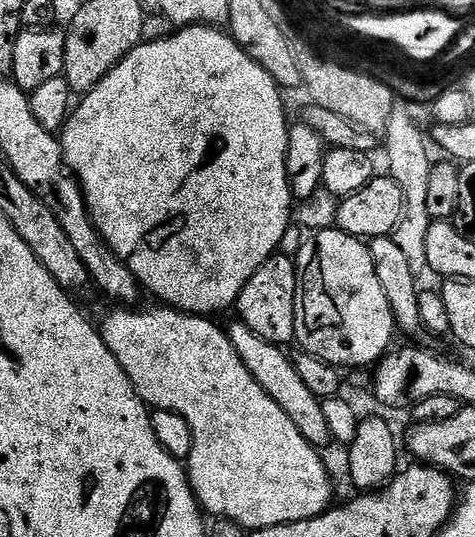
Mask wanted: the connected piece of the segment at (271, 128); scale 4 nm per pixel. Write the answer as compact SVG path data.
M187 25L163 41L143 43L135 47L91 93L79 100L82 101L79 105L77 102L73 106L66 126L60 131L62 155L69 172L80 182L91 218L102 238L109 243L114 254L126 262L132 275L136 275L136 279L142 284L143 290L149 296L151 293L152 296L159 297L163 306L195 315L222 313L229 305L230 308L237 306L240 291L244 291L248 279L252 279L252 275L260 271L269 257L279 252L290 226L292 212L292 194L286 166L290 125L286 121L286 105L282 102L282 97L283 90L278 88L272 75L268 75L268 71L260 67L260 63L252 60L235 43L229 32L212 25Z

